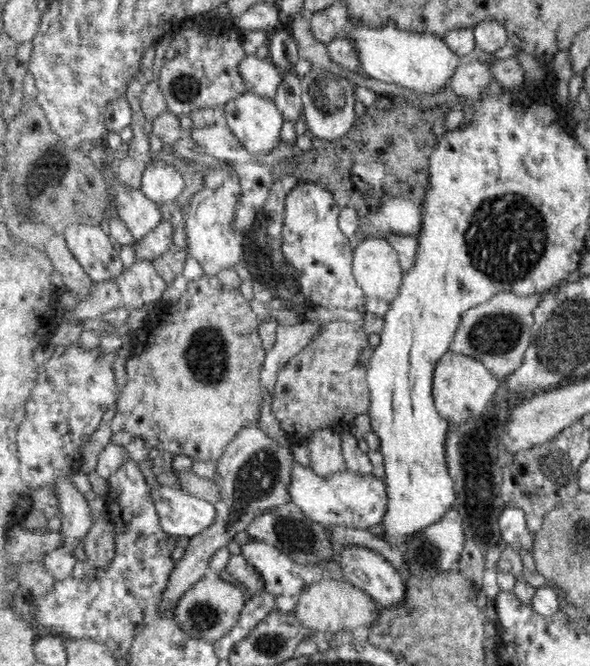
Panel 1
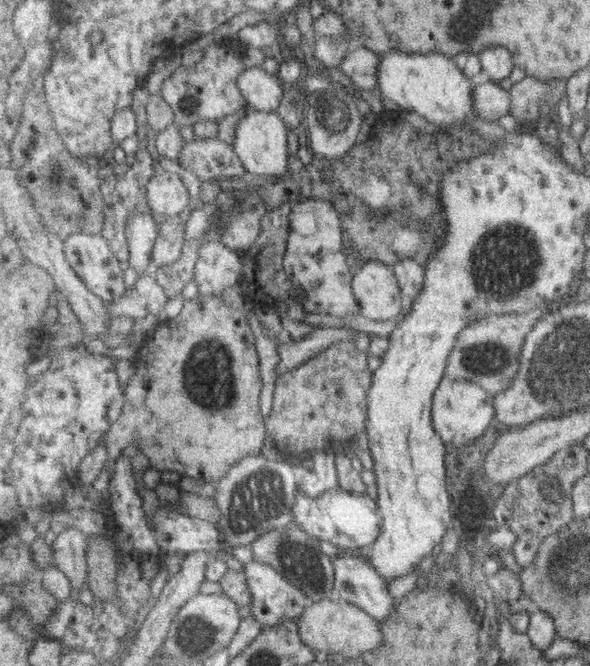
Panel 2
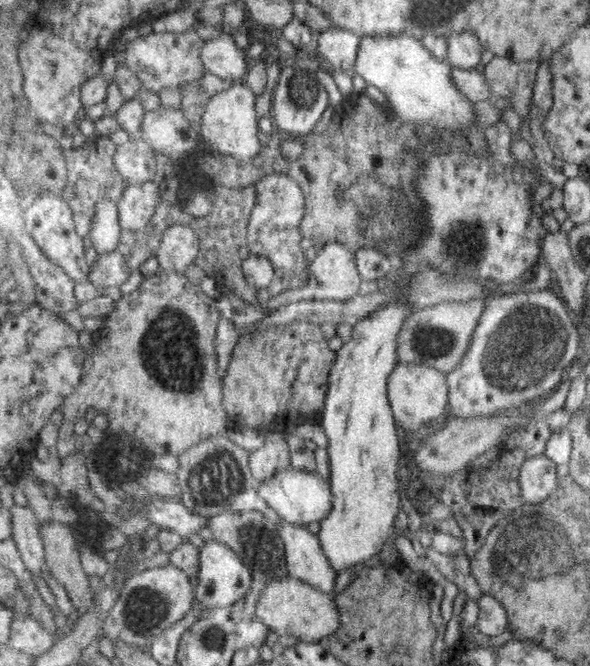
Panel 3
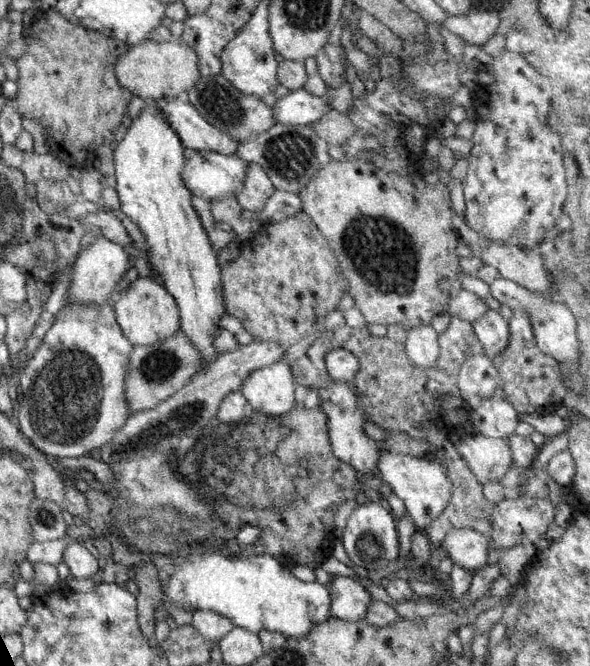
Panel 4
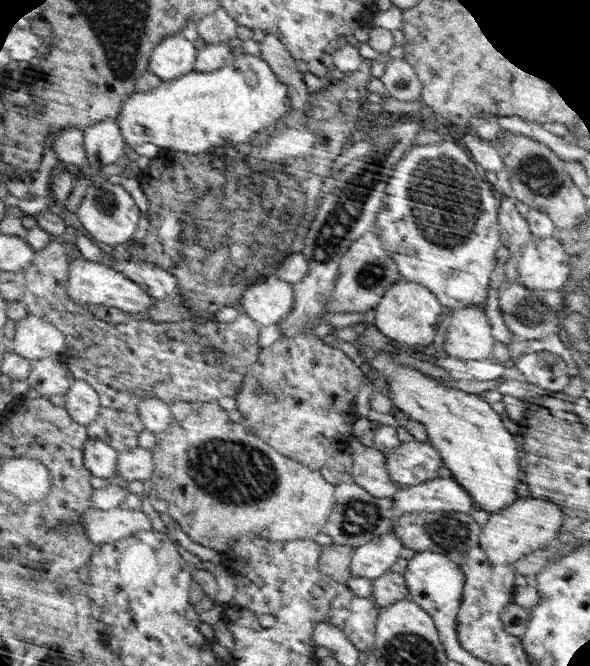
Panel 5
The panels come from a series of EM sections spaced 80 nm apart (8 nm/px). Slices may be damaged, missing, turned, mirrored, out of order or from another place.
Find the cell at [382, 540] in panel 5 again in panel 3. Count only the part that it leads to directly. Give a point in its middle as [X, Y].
[168, 514]

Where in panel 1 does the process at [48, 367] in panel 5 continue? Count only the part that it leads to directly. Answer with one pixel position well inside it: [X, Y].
[163, 183]

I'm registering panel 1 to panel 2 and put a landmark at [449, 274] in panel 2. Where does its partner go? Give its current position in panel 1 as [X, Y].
[447, 252]

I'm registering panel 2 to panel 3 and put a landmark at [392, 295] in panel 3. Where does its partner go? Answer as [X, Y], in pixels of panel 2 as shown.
[431, 315]

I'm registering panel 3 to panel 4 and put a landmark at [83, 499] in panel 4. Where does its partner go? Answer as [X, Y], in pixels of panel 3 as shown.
[547, 251]

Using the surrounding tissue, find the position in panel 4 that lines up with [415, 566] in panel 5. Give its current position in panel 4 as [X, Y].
[260, 84]

